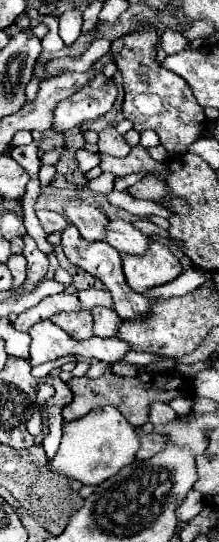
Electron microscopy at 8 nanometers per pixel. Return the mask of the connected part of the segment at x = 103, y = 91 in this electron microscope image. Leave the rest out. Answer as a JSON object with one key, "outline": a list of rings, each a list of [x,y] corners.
{"outline":[[[98,74],[98,78],[94,78],[88,86],[84,86],[80,92],[72,94],[56,106],[52,130],[62,134],[74,126],[80,126],[82,122],[96,120],[114,106],[116,98],[118,86],[114,78]]]}

